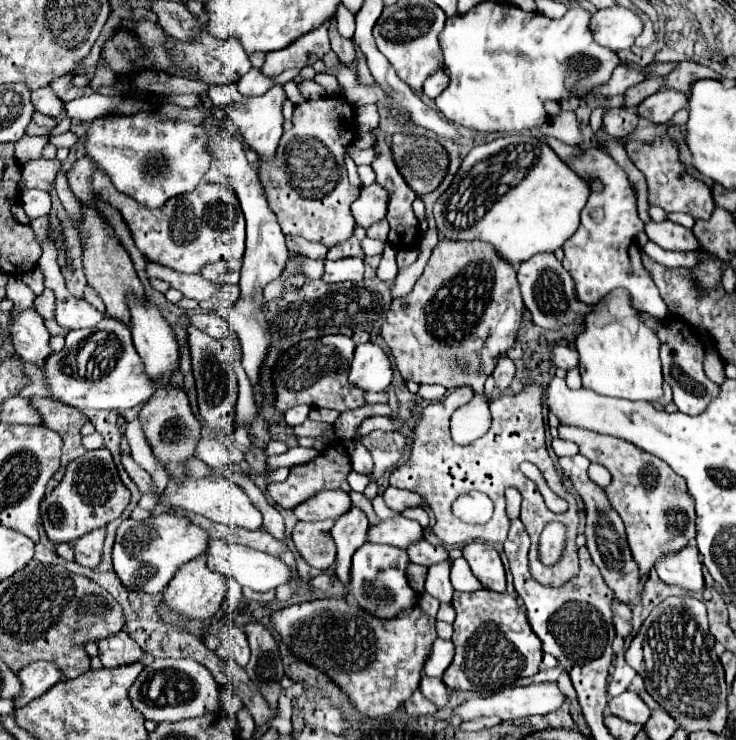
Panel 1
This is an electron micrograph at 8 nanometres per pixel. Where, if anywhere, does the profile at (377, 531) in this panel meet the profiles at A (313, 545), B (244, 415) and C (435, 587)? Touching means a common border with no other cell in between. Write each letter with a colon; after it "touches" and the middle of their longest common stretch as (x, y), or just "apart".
A: apart
B: apart
C: apart

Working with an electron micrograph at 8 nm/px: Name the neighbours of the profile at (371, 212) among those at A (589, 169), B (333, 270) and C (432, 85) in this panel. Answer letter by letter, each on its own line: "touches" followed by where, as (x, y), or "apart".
A: apart
B: apart
C: apart

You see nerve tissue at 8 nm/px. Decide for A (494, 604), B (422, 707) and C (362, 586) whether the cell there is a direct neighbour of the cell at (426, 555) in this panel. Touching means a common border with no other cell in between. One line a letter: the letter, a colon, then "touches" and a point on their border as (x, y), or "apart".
A: apart
B: apart
C: touches (407, 555)

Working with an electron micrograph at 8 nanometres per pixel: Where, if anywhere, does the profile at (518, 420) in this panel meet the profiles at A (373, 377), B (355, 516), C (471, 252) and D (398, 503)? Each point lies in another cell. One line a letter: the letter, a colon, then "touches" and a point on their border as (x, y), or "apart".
A: apart
B: apart
C: touches (462, 406)
D: touches (412, 491)

